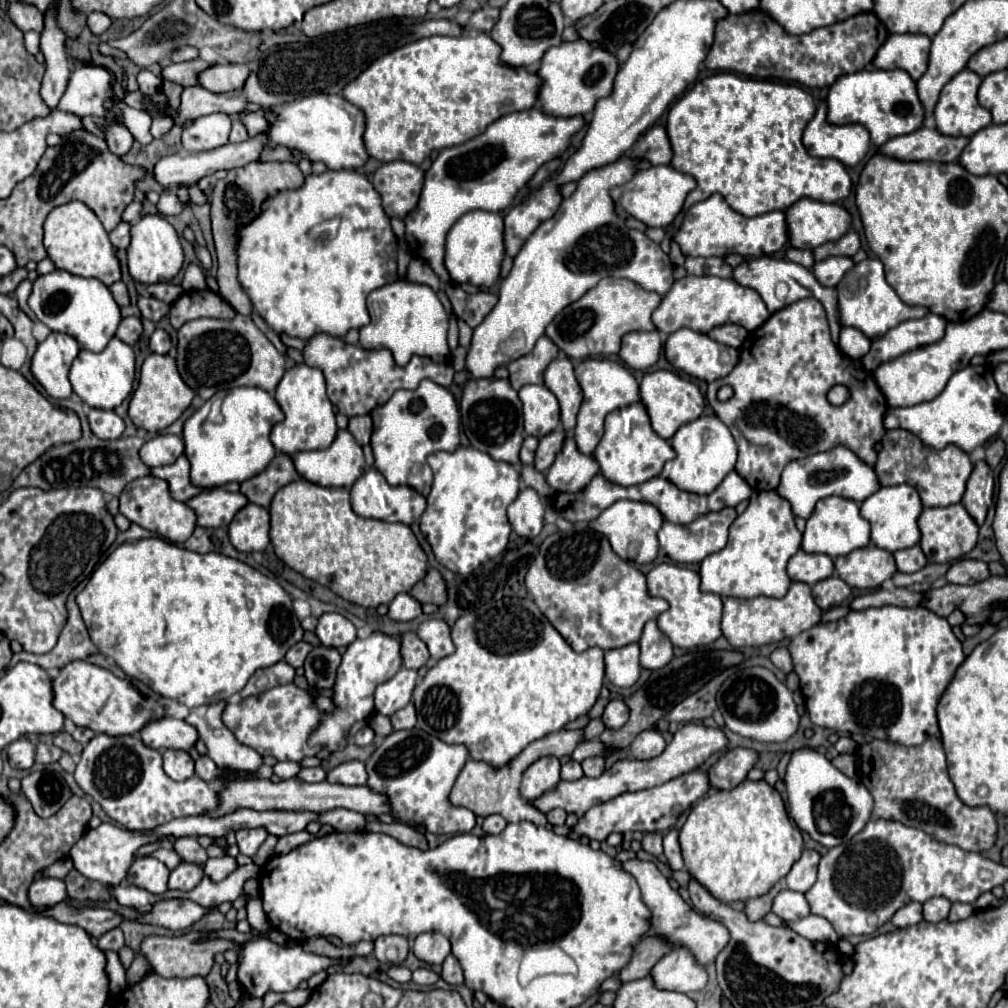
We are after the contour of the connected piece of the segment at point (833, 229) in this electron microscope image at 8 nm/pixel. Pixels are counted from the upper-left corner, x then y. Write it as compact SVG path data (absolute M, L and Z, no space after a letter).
M800 199L784 211L788 243L794 249L816 249L840 239L850 229L850 213L838 203Z

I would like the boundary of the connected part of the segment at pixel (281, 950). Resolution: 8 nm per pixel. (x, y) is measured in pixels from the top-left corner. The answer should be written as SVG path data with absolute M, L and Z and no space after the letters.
M256 939L256 941L248 941L238 953L238 983L242 985L244 993L250 997L264 997L270 991L286 993L286 991L294 991L302 981L308 981L314 973L328 969L334 963L346 965L348 961L306 953L300 945L278 945L268 939Z

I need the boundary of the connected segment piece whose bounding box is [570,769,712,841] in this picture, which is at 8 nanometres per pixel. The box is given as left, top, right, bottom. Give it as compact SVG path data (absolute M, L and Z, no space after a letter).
M694 769L688 771L676 779L670 779L658 787L650 787L650 789L642 789L642 791L634 791L634 793L622 793L602 805L592 807L580 821L576 827L572 827L570 837L572 839L580 839L582 835L596 839L596 841L604 841L612 831L616 833L626 833L626 831L642 831L642 833L652 833L652 831L668 831L674 827L676 819L690 809L700 797L704 797L708 791L712 789L710 779L708 779L708 771L704 769Z

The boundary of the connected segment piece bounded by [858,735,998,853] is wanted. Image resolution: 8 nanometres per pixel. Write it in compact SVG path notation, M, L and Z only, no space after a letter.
M928 737L922 745L904 747L888 739L866 743L858 751L860 781L874 797L874 819L900 821L916 827L938 841L958 845L966 851L986 851L996 843L998 825L988 807L968 807L956 795L954 783L946 771L946 755L940 737Z

